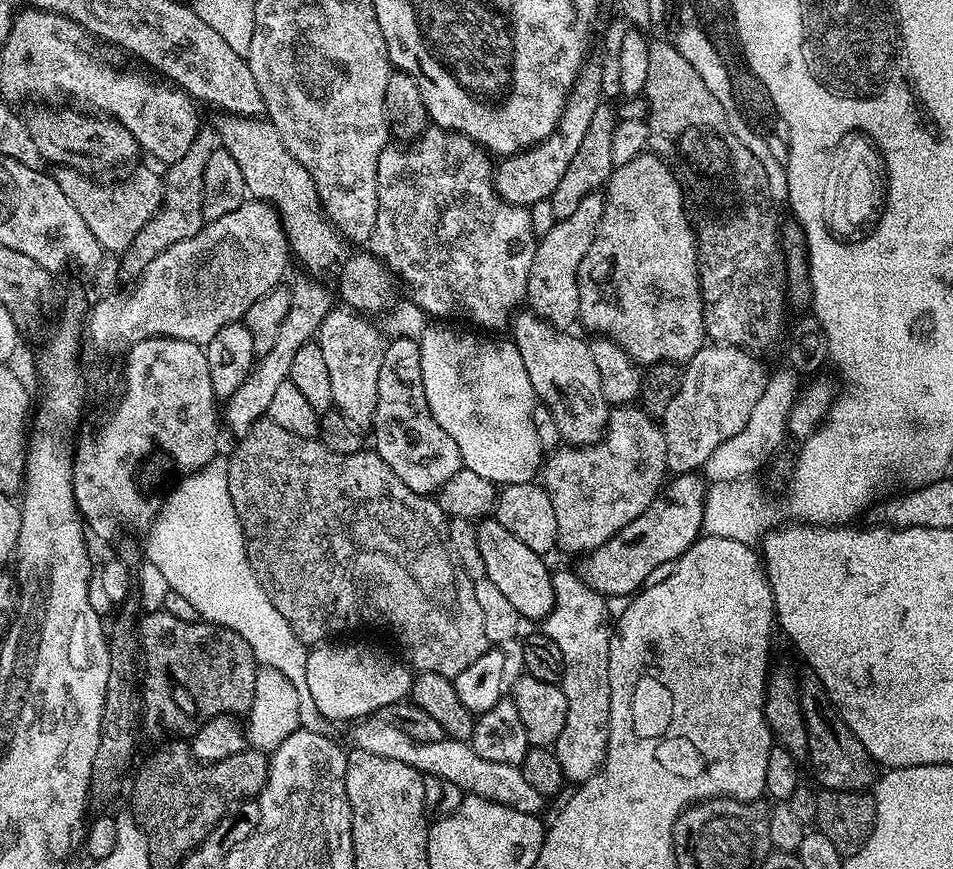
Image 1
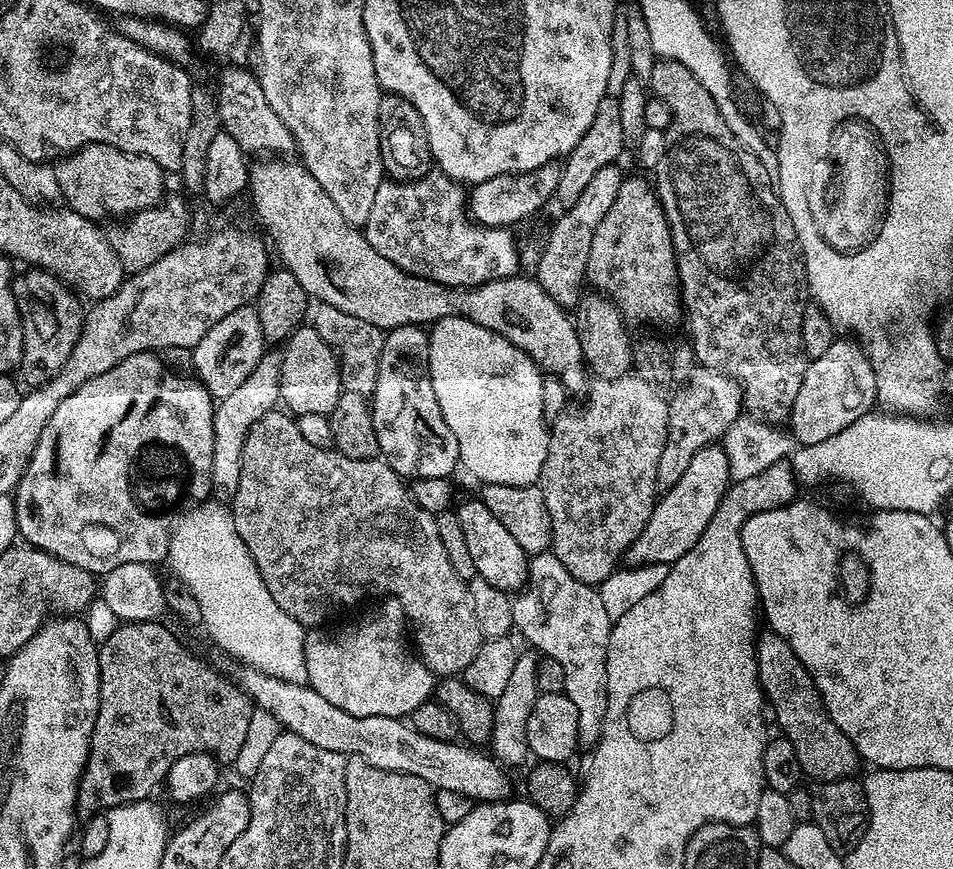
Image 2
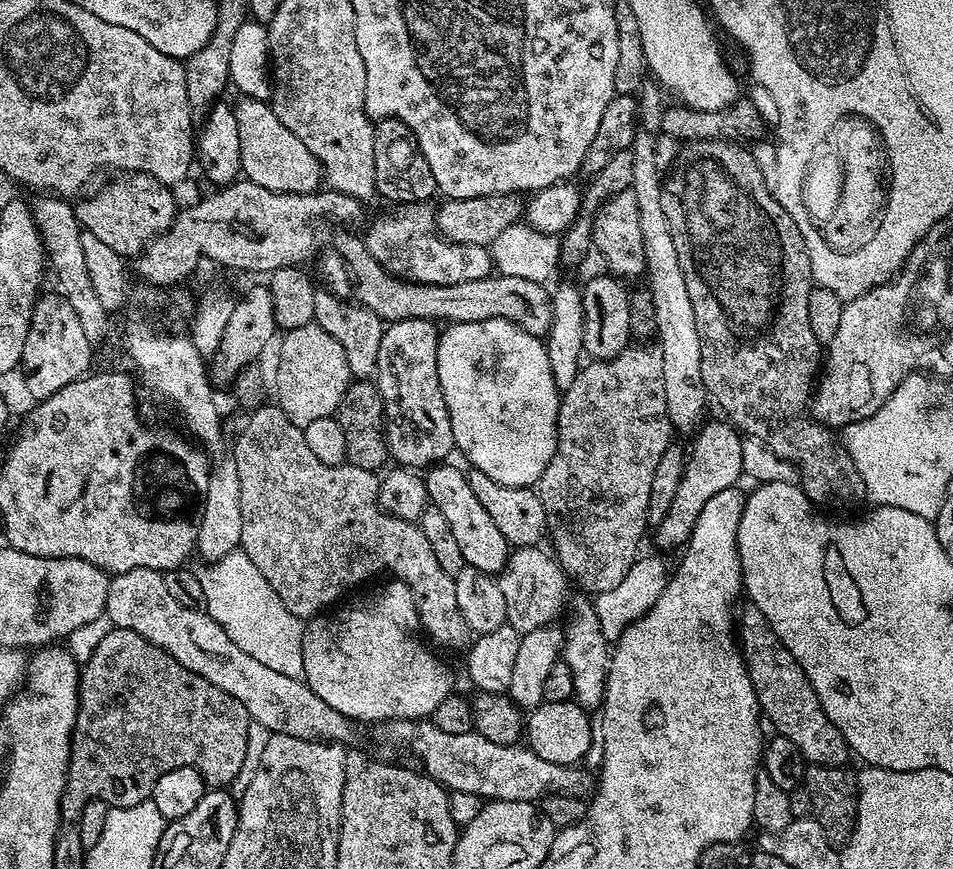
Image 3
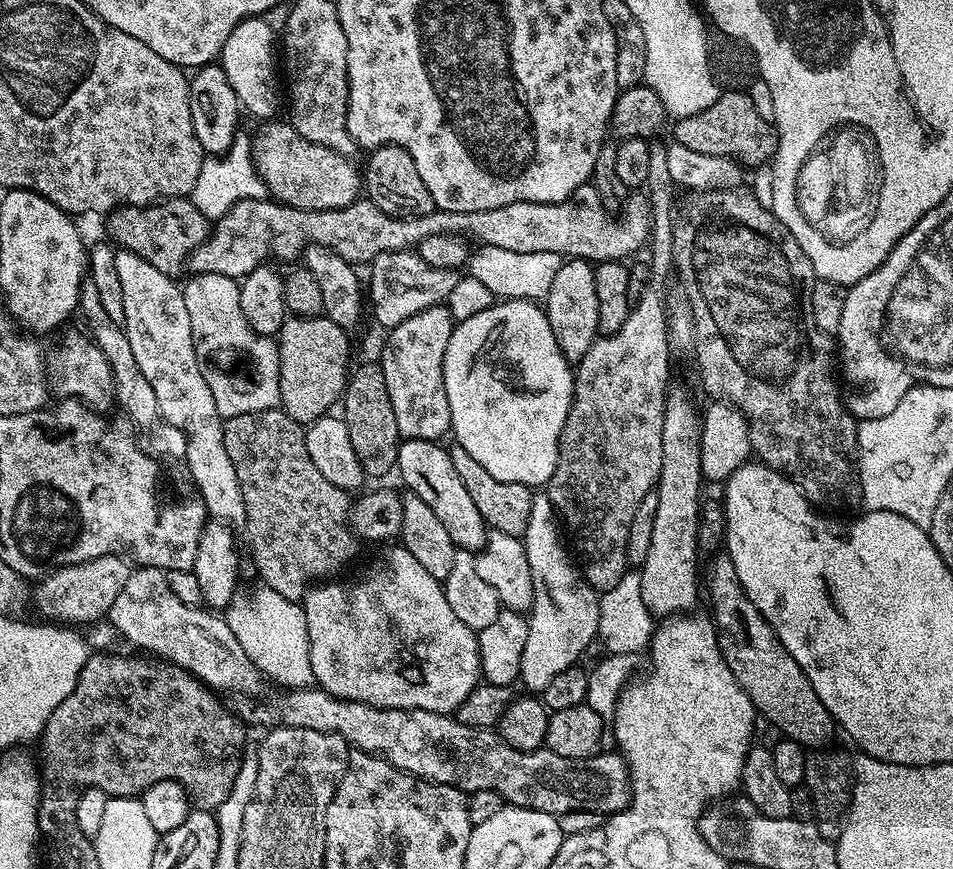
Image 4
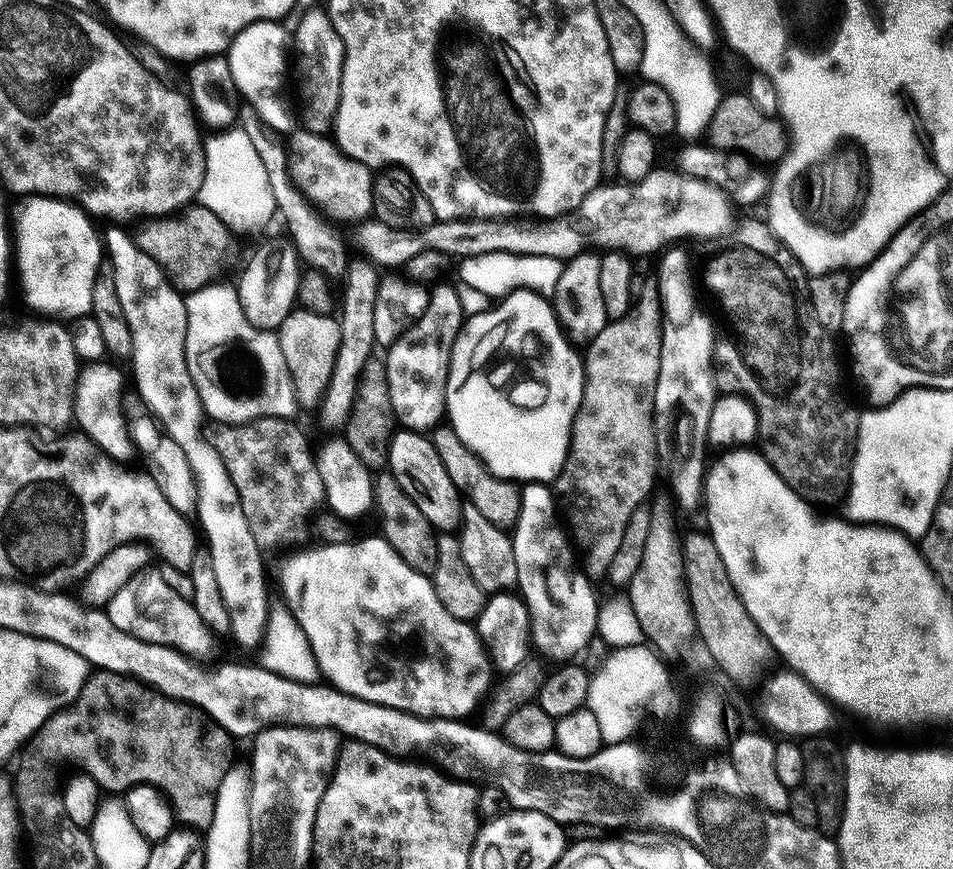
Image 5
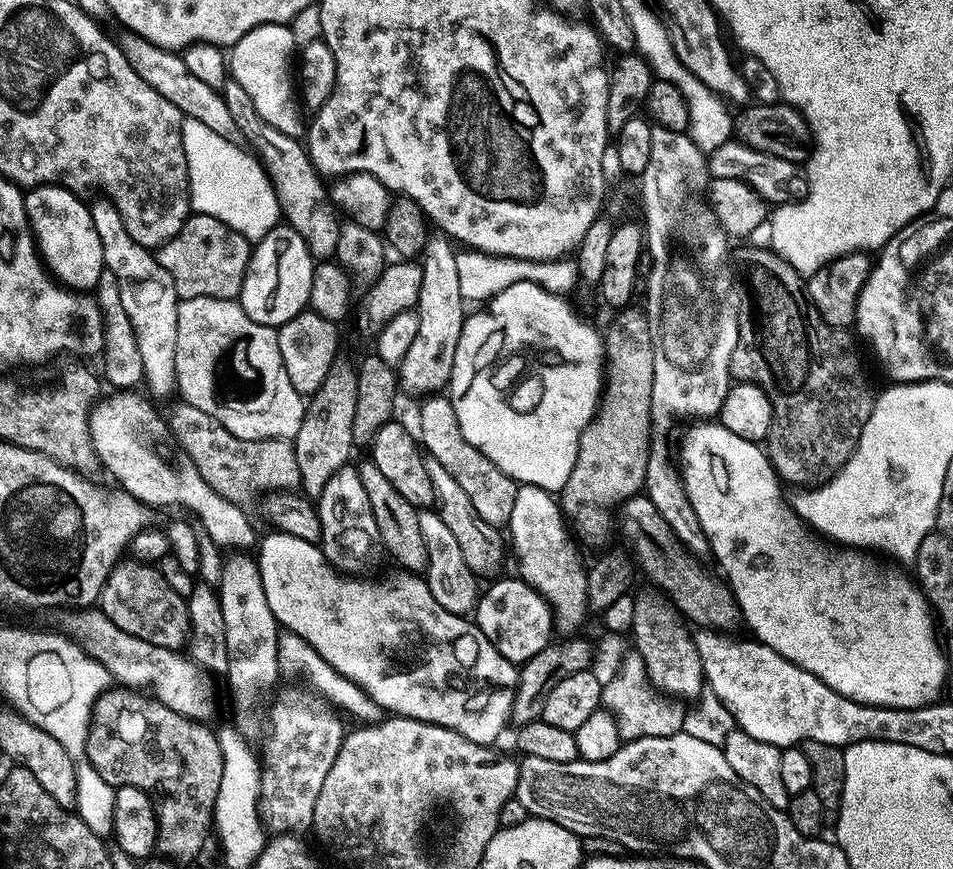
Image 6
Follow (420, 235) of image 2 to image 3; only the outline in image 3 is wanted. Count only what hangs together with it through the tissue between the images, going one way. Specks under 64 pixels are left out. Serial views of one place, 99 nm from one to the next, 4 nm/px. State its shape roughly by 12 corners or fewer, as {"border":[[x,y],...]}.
{"border":[[435,215],[380,216],[363,237],[387,272],[413,284],[493,275],[482,244],[451,244]]}

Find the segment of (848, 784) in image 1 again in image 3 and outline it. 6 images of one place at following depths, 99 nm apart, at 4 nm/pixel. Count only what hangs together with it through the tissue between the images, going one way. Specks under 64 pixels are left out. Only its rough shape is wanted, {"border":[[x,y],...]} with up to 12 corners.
{"border":[[762,610],[738,643],[760,711],[809,765],[845,767],[846,738]]}

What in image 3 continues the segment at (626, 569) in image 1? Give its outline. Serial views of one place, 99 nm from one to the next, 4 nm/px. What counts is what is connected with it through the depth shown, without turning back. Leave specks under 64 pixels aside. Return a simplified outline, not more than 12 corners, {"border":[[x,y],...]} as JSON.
{"border":[[705,423],[676,483],[660,548],[687,545],[714,494],[744,472],[741,433]]}

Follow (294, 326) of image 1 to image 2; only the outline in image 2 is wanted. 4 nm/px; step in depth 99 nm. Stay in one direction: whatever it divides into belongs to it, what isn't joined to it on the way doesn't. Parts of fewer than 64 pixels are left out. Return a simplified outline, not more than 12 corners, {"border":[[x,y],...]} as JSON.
{"border":[[265,351],[214,414],[217,493],[236,491],[250,430],[281,403],[281,353]]}

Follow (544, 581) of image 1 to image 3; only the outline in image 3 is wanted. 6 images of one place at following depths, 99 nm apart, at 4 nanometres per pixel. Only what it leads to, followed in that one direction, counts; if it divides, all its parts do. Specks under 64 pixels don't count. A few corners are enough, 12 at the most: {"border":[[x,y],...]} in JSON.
{"border":[[452,462],[427,469],[465,565],[493,574],[510,545]]}

